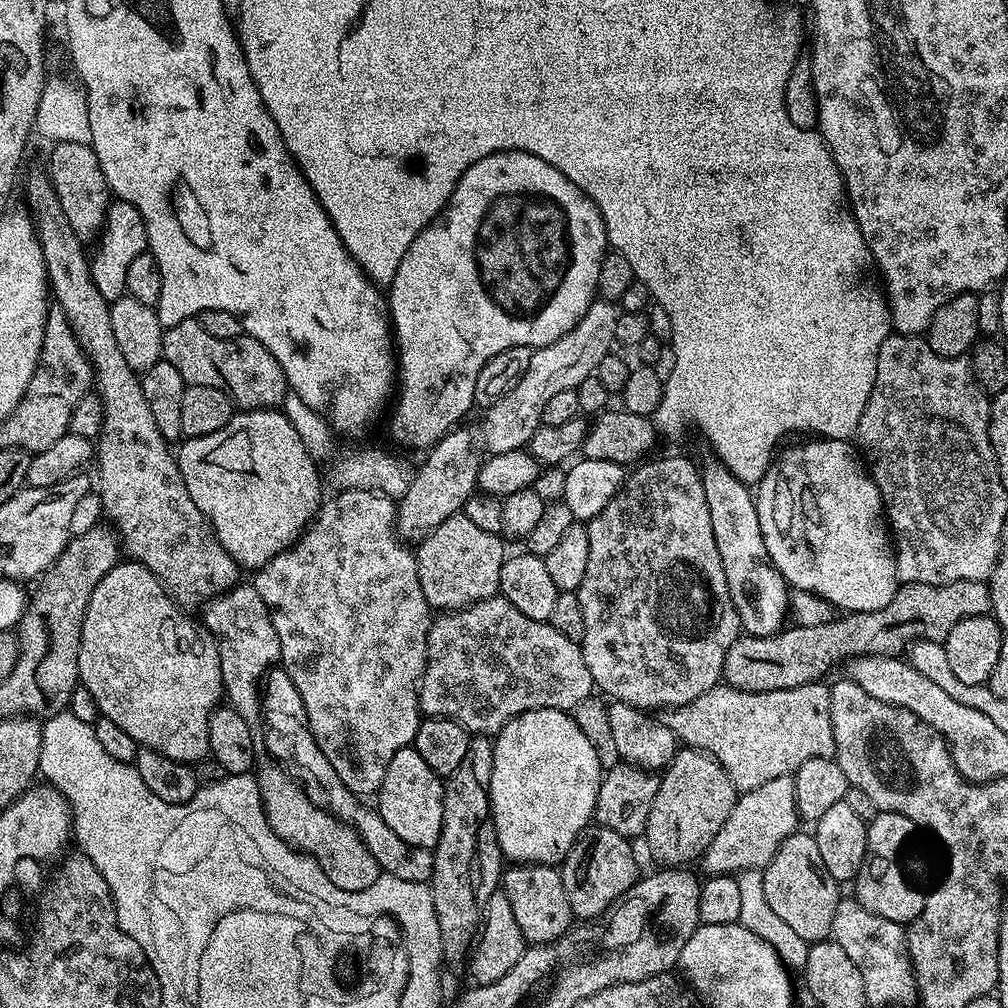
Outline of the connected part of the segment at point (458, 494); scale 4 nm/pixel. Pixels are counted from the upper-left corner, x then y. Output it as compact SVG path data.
M457 426L445 434L432 448L427 449L424 461L419 461L410 490L399 497L396 510L397 531L408 542L419 542L434 529L442 526L446 518L457 515L464 503L477 491L482 463L478 436L465 426Z

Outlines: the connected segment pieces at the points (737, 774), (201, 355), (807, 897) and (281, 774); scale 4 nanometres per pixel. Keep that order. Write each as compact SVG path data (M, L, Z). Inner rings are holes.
M824 682L773 692L747 692L737 688L717 686L706 690L706 694L694 698L694 702L671 709L667 713L666 723L681 745L699 748L709 756L714 756L728 771L728 777L741 793L762 786L762 782L770 782L770 778L795 773L796 768L810 758L836 755L830 716L830 688Z
M189 318L178 322L178 326L170 326L164 330L164 355L162 357L170 366L175 366L178 374L182 374L185 385L194 386L214 386L222 390L227 396L232 397L233 405L240 410L251 410L254 408L271 408L283 405L285 396L289 395L288 379L278 366L274 354L262 346L250 335L242 335L233 340L226 338L214 338L211 334L206 334L206 330L199 322L199 319Z
M803 830L792 832L778 846L774 858L762 870L766 902L770 902L770 910L798 934L798 938L809 942L824 941L832 934L834 910L842 898L841 885L826 870L822 863L822 854L818 854L818 842L815 835L808 836Z
M261 763L255 773L256 781L262 794L264 813L278 838L282 838L292 848L299 848L300 851L313 856L326 870L326 878L334 882L342 890L366 890L366 886L374 886L381 876L380 867L366 850L361 838L352 828L341 823L331 812L323 812L304 792L303 787L283 767L275 763Z

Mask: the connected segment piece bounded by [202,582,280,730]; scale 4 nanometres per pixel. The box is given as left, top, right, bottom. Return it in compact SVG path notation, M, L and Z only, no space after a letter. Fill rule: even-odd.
M241 582L228 592L213 596L203 605L202 611L202 623L211 632L218 646L227 703L235 712L242 714L242 718L246 718L251 728L259 729L262 713L258 685L268 669L280 658L280 643L274 630L272 615L268 613L256 587L247 582Z

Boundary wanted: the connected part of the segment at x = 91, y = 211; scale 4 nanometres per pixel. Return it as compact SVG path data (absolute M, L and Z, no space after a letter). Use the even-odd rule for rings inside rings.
M62 142L52 144L50 150L52 153L48 156L46 171L52 178L58 202L62 202L62 210L66 210L66 218L70 218L70 226L74 226L81 238L95 237L108 215L110 189L92 145Z

